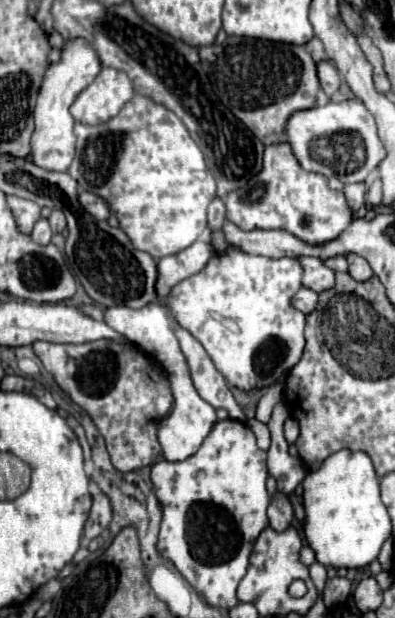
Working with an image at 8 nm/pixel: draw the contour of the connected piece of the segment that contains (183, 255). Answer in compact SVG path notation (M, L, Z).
M196 241L190 247L186 247L184 251L176 253L176 255L168 255L164 259L158 261L158 283L156 283L156 291L160 295L160 299L164 301L164 297L168 295L168 291L182 279L200 273L208 259L212 259L212 255L216 255L214 247L210 243L202 243Z

